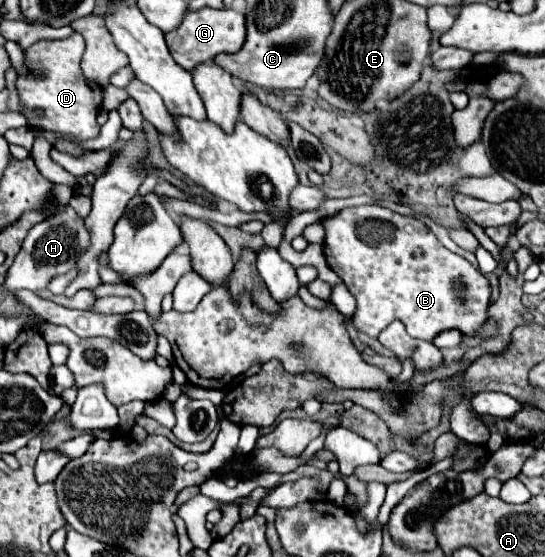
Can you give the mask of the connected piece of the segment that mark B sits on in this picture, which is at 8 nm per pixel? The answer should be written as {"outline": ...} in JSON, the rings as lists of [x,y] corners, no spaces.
{"outline":[[[361,205],[335,213],[325,219],[323,225],[327,233],[323,253],[327,257],[327,265],[343,279],[349,293],[357,299],[353,325],[359,333],[379,337],[393,319],[401,319],[409,335],[423,341],[433,341],[435,335],[447,329],[459,329],[467,337],[475,337],[483,331],[491,301],[491,285],[487,277],[465,257],[443,247],[421,219],[399,215],[381,205]]]}

